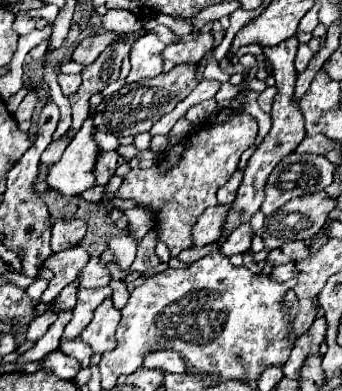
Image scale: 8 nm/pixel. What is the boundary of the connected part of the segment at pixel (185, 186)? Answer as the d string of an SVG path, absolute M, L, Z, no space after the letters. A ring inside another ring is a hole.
M236 112L220 124L204 124L198 132L190 134L184 142L184 152L172 168L166 168L162 160L150 168L132 168L122 186L116 190L118 198L130 198L138 208L154 212L158 228L158 240L168 246L172 256L192 246L190 228L196 216L208 206L216 206L216 190L226 184L228 176L238 168L242 152L252 146L258 134L256 120L250 114Z

